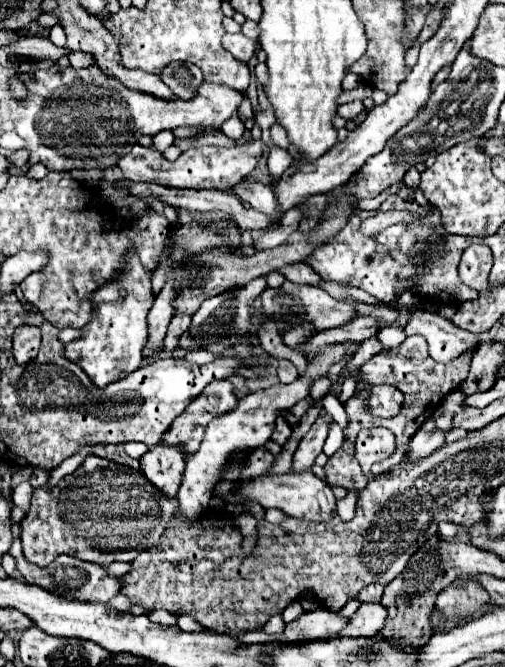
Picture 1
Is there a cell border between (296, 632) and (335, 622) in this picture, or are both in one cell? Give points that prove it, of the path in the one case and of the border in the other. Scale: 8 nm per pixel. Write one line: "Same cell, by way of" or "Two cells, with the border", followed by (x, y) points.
Same cell, by way of (314, 625)

